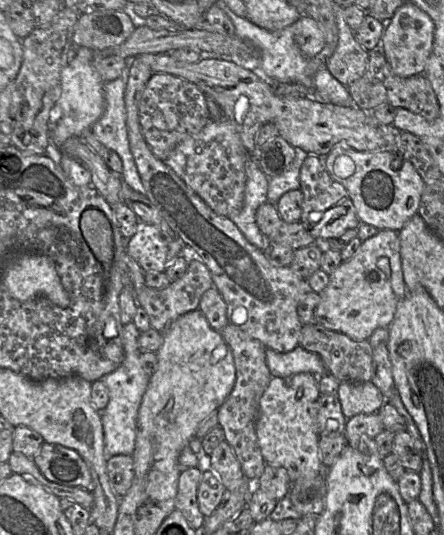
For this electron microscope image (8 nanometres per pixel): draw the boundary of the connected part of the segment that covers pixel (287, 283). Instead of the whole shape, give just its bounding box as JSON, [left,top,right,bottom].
[125,58,310,353]

